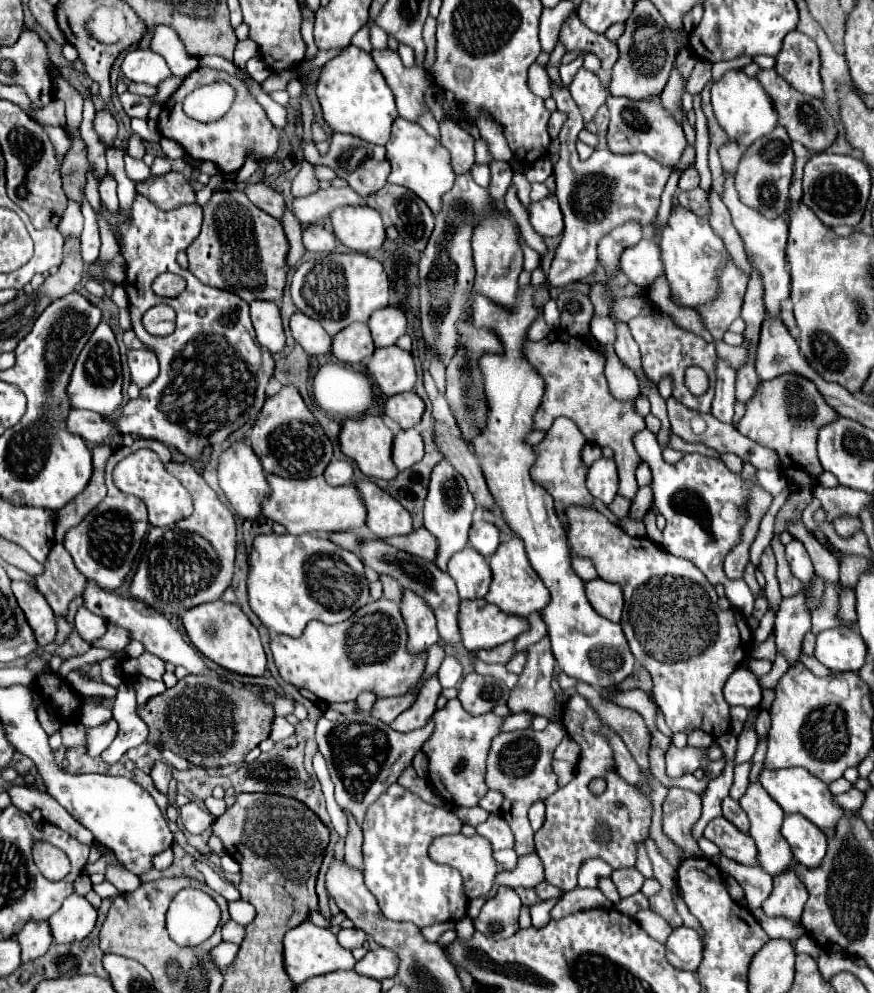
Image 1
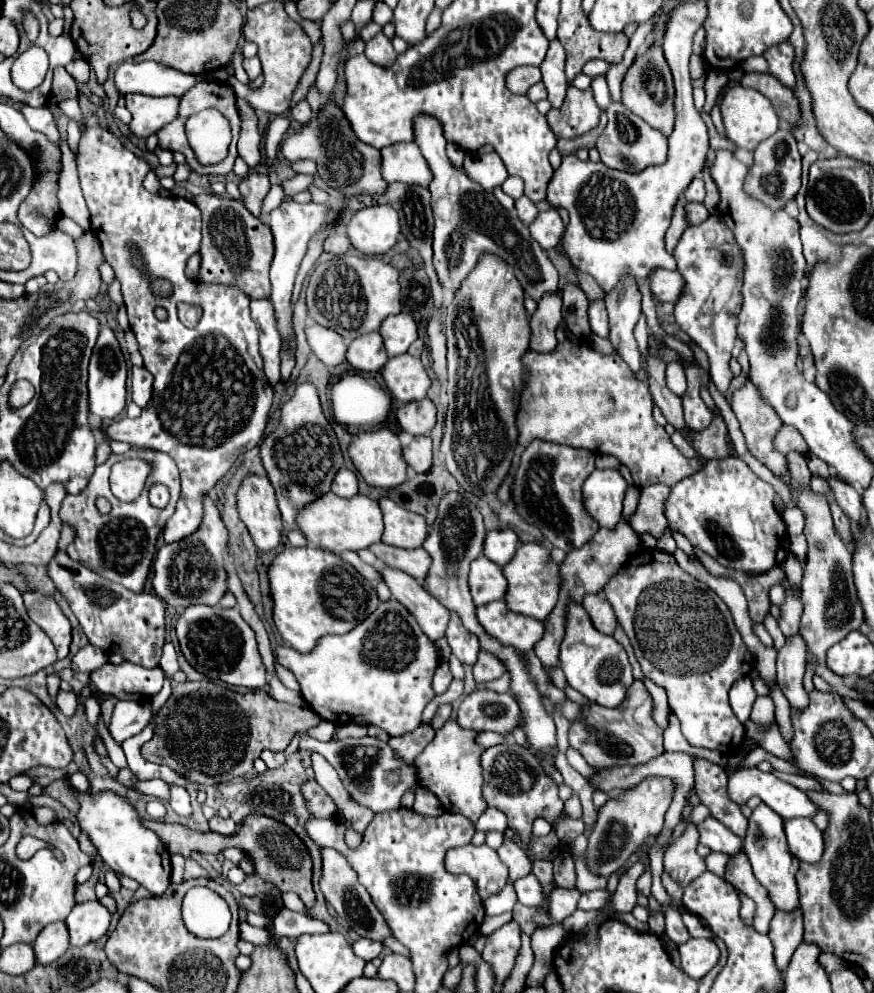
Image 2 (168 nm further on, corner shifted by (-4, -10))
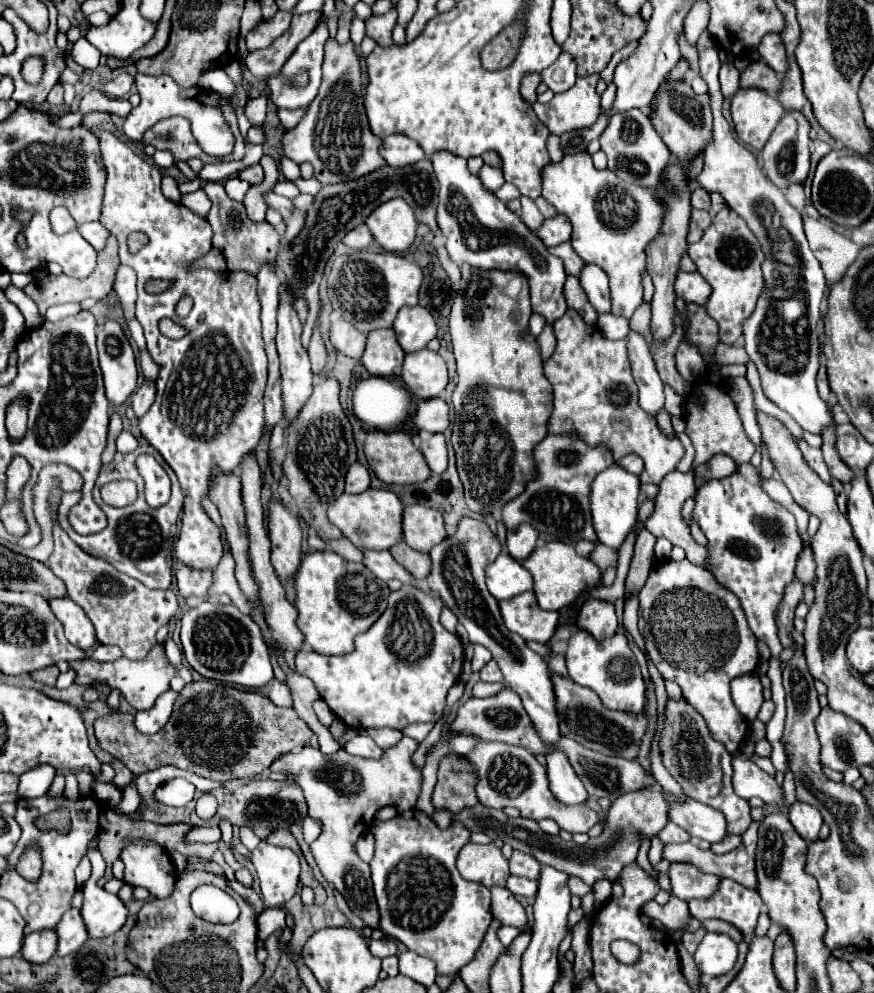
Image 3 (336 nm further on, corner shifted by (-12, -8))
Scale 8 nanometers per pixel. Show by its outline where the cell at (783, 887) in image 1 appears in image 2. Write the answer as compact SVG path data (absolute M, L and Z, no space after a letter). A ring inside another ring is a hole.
M800 909L792 911L792 913L776 911L776 915L770 923L768 937L774 945L774 961L780 971L784 971L788 967L792 953L802 943L802 933L804 933L804 927L802 927L802 911Z

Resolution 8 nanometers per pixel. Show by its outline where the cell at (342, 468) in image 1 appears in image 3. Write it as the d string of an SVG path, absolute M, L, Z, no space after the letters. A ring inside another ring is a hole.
M352 463L352 467L346 473L346 493L362 493L370 487L370 475L368 469L360 463Z

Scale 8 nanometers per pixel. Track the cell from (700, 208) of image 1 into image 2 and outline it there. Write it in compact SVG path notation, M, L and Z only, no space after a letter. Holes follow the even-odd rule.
M686 203L684 209L686 209L686 219L688 219L690 225L700 225L710 215L702 203Z

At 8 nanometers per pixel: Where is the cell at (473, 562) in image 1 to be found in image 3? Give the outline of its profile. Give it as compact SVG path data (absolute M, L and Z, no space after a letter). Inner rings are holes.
M500 553L496 561L486 567L486 585L492 597L502 601L532 589L532 575L522 567L520 561Z

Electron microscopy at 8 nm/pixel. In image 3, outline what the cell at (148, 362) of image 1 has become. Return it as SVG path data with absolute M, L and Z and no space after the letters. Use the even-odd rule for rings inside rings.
M144 379L144 383L138 387L138 391L132 395L132 409L138 417L142 417L150 405L156 399L156 383L150 379Z

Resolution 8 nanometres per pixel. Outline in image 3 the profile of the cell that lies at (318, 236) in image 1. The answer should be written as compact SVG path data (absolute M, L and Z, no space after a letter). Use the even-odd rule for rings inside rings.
M362 223L362 225L354 227L354 229L342 239L342 243L344 243L346 247L352 247L352 249L364 249L364 247L368 247L368 245L372 243L372 235L370 235L368 227Z

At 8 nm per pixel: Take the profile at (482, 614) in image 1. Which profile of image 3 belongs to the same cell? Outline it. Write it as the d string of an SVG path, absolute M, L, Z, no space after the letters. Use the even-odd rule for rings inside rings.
M524 591L512 599L500 601L498 605L504 625L526 641L546 643L556 631L558 613L542 611L532 591Z

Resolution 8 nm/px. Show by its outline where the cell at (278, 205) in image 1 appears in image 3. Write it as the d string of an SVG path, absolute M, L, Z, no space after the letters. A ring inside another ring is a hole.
M250 165L250 167L246 167L246 169L242 169L242 171L238 173L238 177L244 179L244 181L248 181L250 185L260 185L260 183L264 181L262 165Z

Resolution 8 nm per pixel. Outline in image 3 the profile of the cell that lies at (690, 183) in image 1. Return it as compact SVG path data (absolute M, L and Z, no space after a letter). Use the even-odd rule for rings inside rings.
M700 185L694 187L694 191L690 195L690 201L692 201L694 209L706 209L706 211L710 211L710 193L706 189L702 189Z

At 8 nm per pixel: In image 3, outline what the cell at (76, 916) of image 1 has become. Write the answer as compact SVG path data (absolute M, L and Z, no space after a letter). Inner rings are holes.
M90 850L88 858L92 865L92 873L82 889L84 891L82 919L90 937L108 937L126 923L128 909L118 899L118 895L112 895L102 887L98 887L97 881L104 875L106 869L106 863L100 851Z

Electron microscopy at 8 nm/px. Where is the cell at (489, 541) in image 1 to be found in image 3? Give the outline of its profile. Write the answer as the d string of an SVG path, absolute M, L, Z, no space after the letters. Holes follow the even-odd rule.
M520 525L516 529L510 529L508 535L506 535L508 555L512 559L516 559L516 561L522 561L522 559L526 559L534 551L536 541L538 541L538 531L534 527Z

